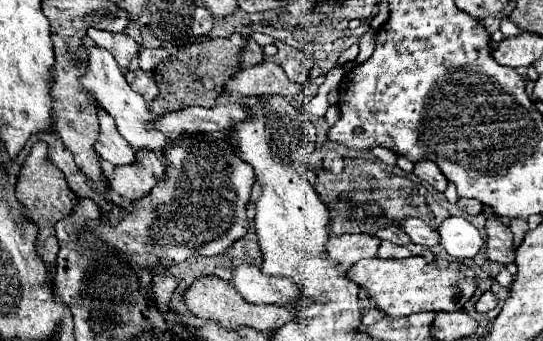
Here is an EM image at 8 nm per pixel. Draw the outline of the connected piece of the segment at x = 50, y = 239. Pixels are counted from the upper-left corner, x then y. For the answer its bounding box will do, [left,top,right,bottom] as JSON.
[16,141,74,265]

